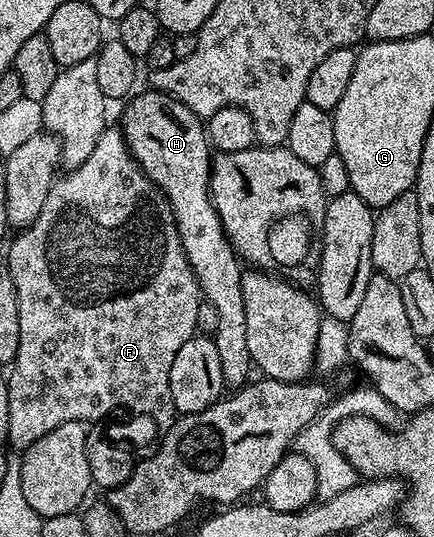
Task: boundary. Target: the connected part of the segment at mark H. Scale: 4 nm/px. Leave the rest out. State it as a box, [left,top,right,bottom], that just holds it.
[118,92,254,390]

